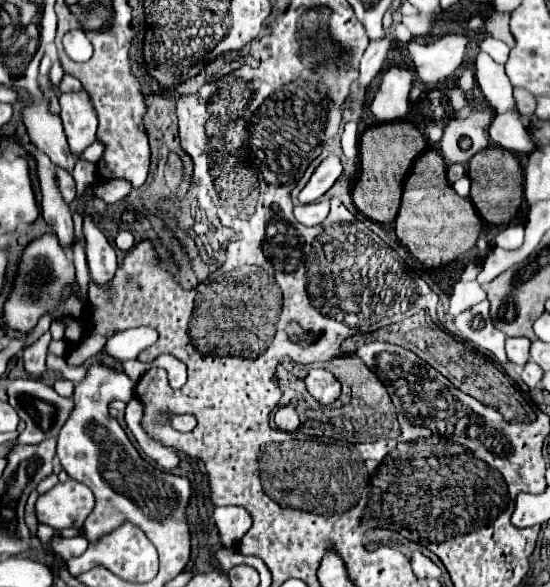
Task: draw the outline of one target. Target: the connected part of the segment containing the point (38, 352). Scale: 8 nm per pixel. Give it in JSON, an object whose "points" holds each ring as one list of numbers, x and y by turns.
{"points":[[45,332,35,344,31,344,29,348,23,350,23,366,25,366,25,372,33,378,41,378,45,372,47,372,47,364,45,364,45,358,47,358,47,346,51,342,51,334]]}

